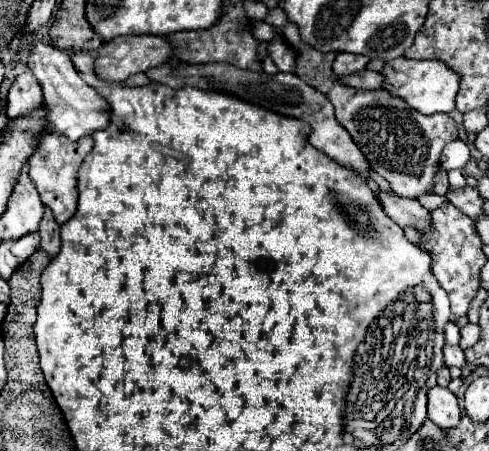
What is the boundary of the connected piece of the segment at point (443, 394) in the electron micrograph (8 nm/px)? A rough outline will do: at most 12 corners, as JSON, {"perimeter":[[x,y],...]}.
{"perimeter":[[445,387],[427,393],[429,419],[443,431],[461,419],[457,397]]}

